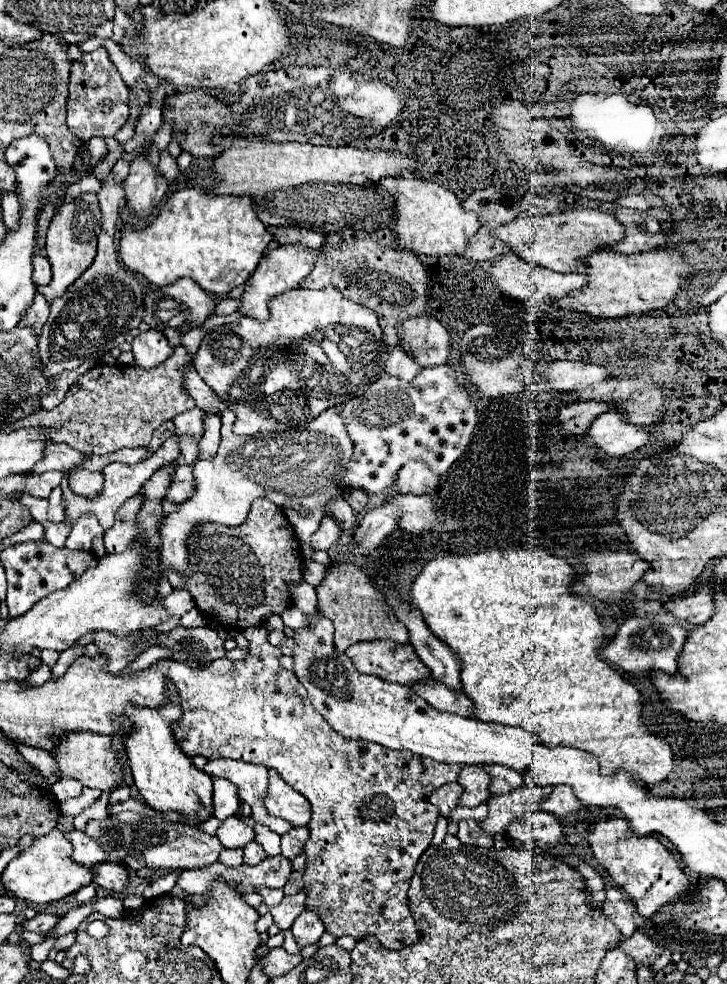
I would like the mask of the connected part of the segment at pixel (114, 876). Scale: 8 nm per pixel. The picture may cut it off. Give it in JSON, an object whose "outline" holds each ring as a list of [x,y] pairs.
{"outline":[[[104,862],[94,866],[94,884],[108,888],[112,892],[122,892],[128,886],[126,866],[114,862]]]}

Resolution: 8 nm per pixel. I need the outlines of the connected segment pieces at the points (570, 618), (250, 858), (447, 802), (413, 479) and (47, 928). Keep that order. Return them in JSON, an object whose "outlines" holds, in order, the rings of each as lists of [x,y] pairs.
{"outlines":[[[[490,548],[490,550],[484,550],[484,552],[476,552],[476,554],[440,556],[440,558],[430,560],[422,568],[420,576],[416,578],[416,582],[412,586],[410,602],[412,602],[412,606],[416,606],[422,612],[424,622],[428,624],[428,628],[442,642],[446,642],[458,654],[458,658],[462,660],[462,688],[476,706],[476,718],[483,722],[520,726],[520,728],[528,730],[534,736],[536,742],[546,744],[546,746],[570,746],[570,748],[580,748],[580,750],[592,752],[600,760],[600,772],[602,774],[614,774],[618,768],[624,768],[624,770],[632,772],[638,780],[642,780],[646,784],[662,782],[670,774],[670,770],[674,768],[672,746],[664,736],[652,734],[642,724],[642,720],[640,720],[642,718],[642,694],[634,688],[634,684],[624,680],[616,670],[610,668],[608,662],[604,662],[600,658],[600,652],[606,646],[604,626],[602,626],[594,606],[570,592],[574,582],[576,582],[574,568],[564,558],[552,556],[542,548],[506,548],[506,550]]],[[[248,842],[242,850],[244,850],[244,864],[254,866],[254,864],[262,862],[262,858],[266,858],[266,852],[256,842]]],[[[452,782],[452,784],[440,786],[428,800],[430,800],[430,804],[434,804],[440,810],[440,814],[444,818],[448,818],[450,812],[458,806],[460,796],[462,796],[462,786],[458,782]]],[[[414,460],[402,466],[402,470],[398,472],[398,478],[394,480],[394,486],[390,488],[390,498],[402,496],[402,494],[424,496],[434,492],[438,488],[438,482],[440,482],[438,474],[434,474],[424,462]]],[[[40,912],[36,918],[32,918],[32,920],[26,920],[24,922],[24,928],[26,930],[30,930],[30,932],[38,932],[38,934],[50,934],[54,928],[56,928],[56,924],[60,922],[60,914],[48,914],[48,912]]]]}

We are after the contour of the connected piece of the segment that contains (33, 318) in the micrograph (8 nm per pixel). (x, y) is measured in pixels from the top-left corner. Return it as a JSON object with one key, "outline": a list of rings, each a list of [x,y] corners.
{"outline":[[[36,294],[32,306],[30,306],[30,310],[26,310],[22,322],[30,324],[36,330],[36,334],[40,334],[42,326],[48,320],[48,310],[50,310],[50,304],[46,302],[46,298],[42,298],[42,294]]]}

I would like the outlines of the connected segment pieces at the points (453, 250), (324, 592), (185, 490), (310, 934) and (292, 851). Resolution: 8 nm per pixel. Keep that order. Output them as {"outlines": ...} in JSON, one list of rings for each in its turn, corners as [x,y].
{"outlines":[[[[410,176],[410,178],[384,178],[380,186],[394,196],[396,202],[394,230],[398,234],[398,248],[402,250],[412,250],[416,254],[436,258],[460,256],[468,248],[470,238],[482,226],[474,212],[466,212],[462,208],[454,192],[436,182]]],[[[344,560],[334,564],[324,582],[316,588],[316,592],[318,592],[320,612],[328,620],[332,620],[336,628],[334,648],[338,652],[346,652],[346,648],[350,648],[352,644],[368,640],[394,640],[398,644],[408,644],[408,630],[400,620],[396,620],[384,596],[372,586],[370,578],[354,562]]],[[[176,464],[176,466],[174,466],[174,474],[172,474],[172,482],[170,482],[168,492],[166,492],[166,500],[180,504],[180,502],[184,502],[186,498],[190,498],[192,492],[194,492],[192,466]]],[[[310,910],[302,912],[292,924],[292,934],[300,948],[304,948],[308,944],[316,944],[320,940],[320,936],[324,934],[324,930],[326,930],[324,922],[318,918],[318,914],[314,914]]],[[[298,826],[292,828],[290,832],[282,834],[282,854],[292,860],[304,850],[304,842],[308,840],[308,826]]]]}

